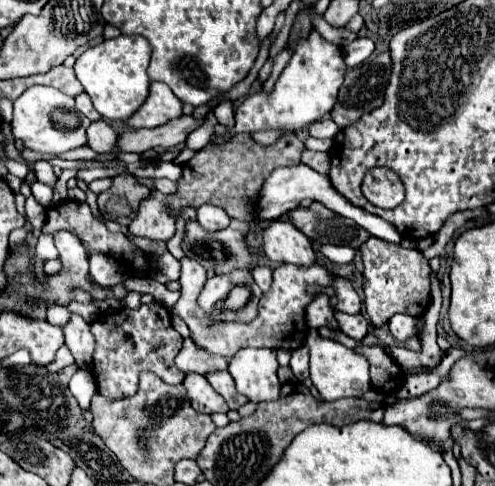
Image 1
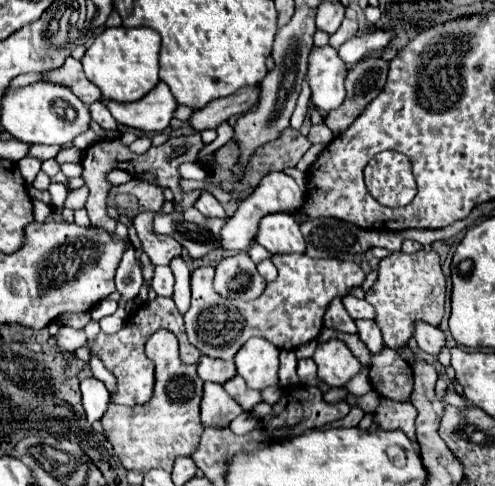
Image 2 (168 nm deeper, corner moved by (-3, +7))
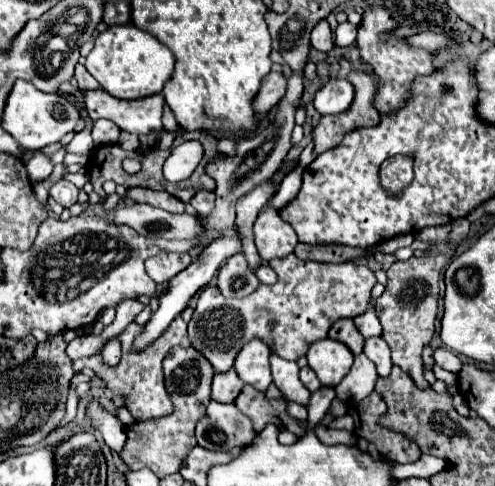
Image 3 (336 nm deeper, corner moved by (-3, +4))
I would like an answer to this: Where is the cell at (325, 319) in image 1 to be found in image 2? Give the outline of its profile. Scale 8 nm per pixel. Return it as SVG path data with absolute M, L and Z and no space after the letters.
M336 298L330 308L324 314L324 326L332 328L336 332L346 332L346 334L356 334L356 322L348 316L344 304L340 298Z

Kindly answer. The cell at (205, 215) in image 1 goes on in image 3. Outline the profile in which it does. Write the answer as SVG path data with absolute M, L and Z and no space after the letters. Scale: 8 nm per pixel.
M198 191L192 197L190 205L196 209L198 215L210 215L212 209L214 209L214 193L210 193L210 191Z

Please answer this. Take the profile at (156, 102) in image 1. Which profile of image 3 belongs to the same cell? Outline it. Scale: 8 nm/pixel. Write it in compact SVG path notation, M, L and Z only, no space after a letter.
M98 89L98 91L84 93L84 105L92 121L100 117L110 119L122 131L128 131L132 135L148 135L148 133L162 135L164 133L164 127L162 127L164 95L162 93L134 99L134 101L122 101Z

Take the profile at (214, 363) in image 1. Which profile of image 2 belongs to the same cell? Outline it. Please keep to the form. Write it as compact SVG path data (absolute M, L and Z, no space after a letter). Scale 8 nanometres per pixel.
M202 356L200 358L200 364L198 364L198 376L204 382L226 384L228 380L232 380L232 376L236 376L236 368L234 368L234 362Z

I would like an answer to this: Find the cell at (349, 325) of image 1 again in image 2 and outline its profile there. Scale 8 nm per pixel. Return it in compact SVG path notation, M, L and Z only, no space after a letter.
M356 320L356 326L358 326L358 336L360 340L366 344L366 348L376 354L384 348L384 342L382 342L382 334L380 334L380 328L376 322L372 320Z

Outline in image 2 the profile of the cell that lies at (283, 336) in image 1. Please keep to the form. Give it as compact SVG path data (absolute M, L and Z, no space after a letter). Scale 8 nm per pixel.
M276 254L270 260L278 268L278 278L274 282L268 282L262 296L252 302L238 302L238 300L228 300L228 298L218 296L212 288L214 268L204 266L204 268L194 270L194 274L192 274L192 306L184 314L184 324L186 324L188 340L204 356L232 360L236 356L236 352L240 350L240 346L252 336L266 338L268 342L272 342L280 350L294 350L310 340L316 340L320 334L322 316L324 316L328 304L334 298L348 296L352 288L360 288L362 282L366 280L366 272L356 262L346 262L346 260L338 260L338 258L316 260L316 258L308 258L306 254Z

